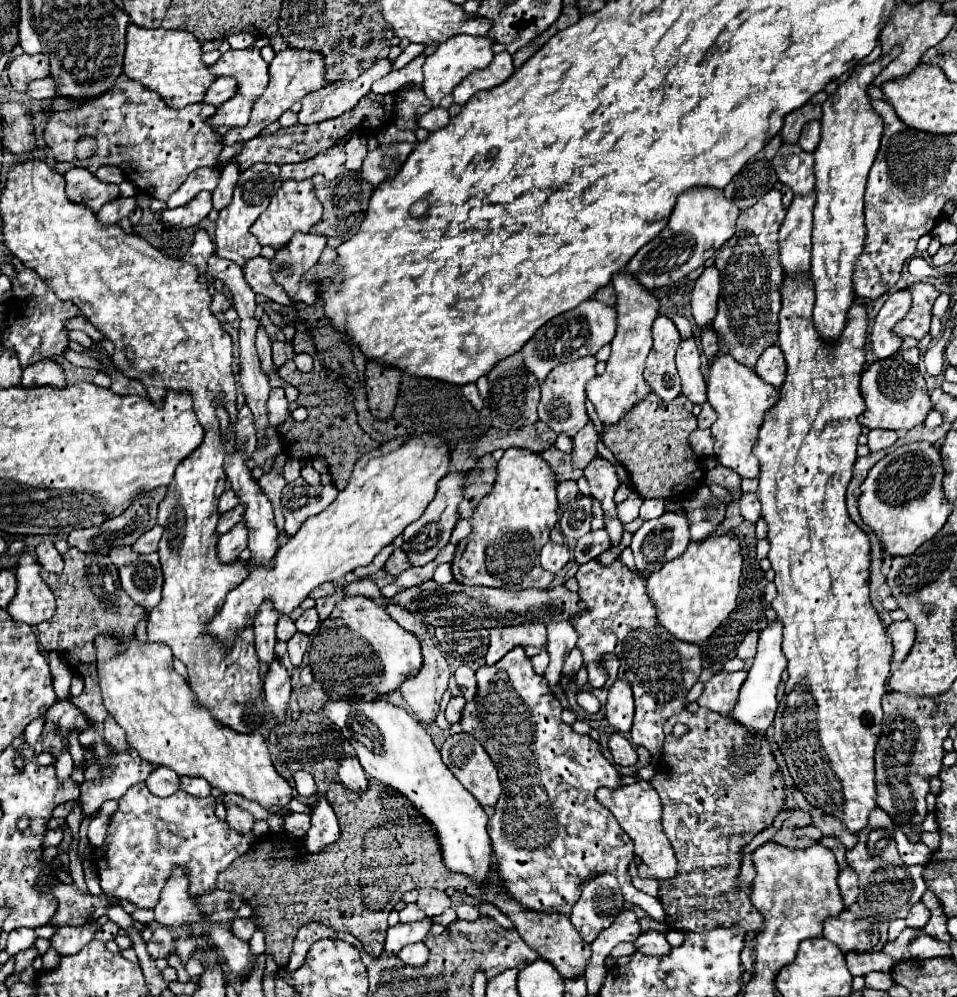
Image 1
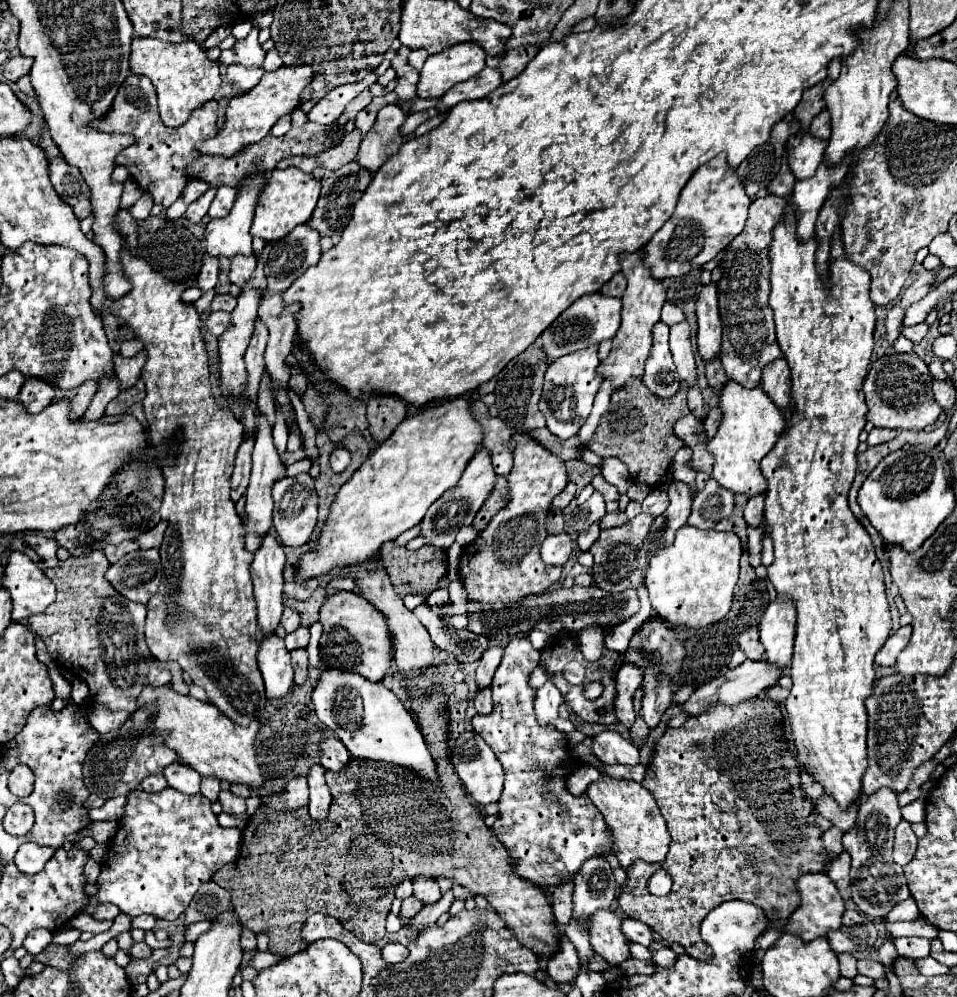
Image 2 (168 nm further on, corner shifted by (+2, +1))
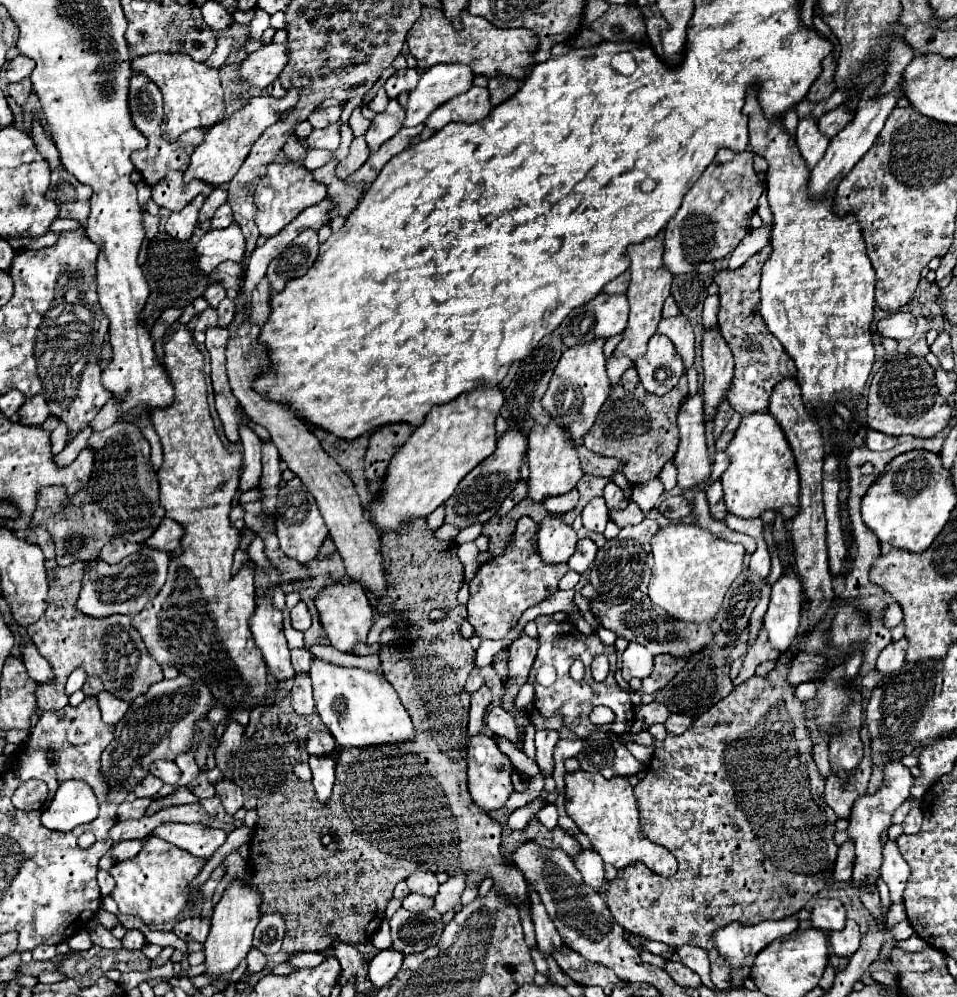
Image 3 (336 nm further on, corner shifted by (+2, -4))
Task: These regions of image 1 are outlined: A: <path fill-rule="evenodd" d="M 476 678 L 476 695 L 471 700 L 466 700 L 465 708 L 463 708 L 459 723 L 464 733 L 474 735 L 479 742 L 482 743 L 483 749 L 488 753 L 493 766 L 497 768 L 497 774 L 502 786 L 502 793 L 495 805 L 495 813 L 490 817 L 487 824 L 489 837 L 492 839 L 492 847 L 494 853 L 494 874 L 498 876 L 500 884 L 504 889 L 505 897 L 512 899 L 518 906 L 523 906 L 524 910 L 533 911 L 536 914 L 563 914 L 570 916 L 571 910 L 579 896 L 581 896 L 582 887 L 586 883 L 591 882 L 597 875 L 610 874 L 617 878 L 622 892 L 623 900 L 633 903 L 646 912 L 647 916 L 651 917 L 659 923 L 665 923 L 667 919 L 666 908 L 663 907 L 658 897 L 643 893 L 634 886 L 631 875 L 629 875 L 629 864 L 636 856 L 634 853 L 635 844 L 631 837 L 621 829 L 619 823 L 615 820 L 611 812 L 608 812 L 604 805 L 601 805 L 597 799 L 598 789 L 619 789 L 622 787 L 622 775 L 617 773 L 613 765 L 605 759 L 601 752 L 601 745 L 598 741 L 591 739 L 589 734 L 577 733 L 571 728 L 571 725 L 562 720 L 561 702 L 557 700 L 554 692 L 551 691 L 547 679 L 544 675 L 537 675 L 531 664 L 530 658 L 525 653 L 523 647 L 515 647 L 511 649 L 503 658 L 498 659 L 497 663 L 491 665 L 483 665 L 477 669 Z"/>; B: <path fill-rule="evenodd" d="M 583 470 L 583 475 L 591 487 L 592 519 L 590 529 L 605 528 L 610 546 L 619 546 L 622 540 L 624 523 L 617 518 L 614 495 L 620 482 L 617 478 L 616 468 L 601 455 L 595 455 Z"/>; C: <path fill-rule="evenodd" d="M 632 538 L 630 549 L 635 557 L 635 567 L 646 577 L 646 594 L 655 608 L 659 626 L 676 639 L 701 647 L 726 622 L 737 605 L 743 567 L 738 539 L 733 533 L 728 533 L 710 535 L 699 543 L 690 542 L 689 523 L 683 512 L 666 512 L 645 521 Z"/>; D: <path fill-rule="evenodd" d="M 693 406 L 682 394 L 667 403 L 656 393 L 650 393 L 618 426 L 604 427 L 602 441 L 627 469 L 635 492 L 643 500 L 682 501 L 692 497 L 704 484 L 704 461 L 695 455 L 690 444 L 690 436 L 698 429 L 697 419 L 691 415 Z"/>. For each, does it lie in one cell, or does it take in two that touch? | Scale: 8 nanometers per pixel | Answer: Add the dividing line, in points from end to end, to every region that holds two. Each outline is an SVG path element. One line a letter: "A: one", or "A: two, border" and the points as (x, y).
A: one
B: two, border (591, 498), (595, 498), (601, 506), (604, 527)
C: two, border (690, 542), (680, 555), (668, 560), (647, 578)
D: one

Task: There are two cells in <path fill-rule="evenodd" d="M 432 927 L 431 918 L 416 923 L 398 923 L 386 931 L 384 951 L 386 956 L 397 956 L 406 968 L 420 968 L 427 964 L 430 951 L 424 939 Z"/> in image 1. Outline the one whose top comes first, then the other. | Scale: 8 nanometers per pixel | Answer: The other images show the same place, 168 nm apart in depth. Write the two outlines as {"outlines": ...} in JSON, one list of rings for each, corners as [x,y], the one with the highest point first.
{"outlines":[[[[427,917],[423,921],[416,923],[398,923],[395,927],[389,927],[386,931],[384,951],[386,956],[396,956],[402,947],[424,941],[429,935],[432,927],[431,918]]],[[[418,941],[417,943],[411,943],[406,945],[406,947],[402,947],[396,956],[399,957],[400,962],[406,968],[420,968],[427,964],[429,955],[430,951],[425,946],[425,942]]]]}

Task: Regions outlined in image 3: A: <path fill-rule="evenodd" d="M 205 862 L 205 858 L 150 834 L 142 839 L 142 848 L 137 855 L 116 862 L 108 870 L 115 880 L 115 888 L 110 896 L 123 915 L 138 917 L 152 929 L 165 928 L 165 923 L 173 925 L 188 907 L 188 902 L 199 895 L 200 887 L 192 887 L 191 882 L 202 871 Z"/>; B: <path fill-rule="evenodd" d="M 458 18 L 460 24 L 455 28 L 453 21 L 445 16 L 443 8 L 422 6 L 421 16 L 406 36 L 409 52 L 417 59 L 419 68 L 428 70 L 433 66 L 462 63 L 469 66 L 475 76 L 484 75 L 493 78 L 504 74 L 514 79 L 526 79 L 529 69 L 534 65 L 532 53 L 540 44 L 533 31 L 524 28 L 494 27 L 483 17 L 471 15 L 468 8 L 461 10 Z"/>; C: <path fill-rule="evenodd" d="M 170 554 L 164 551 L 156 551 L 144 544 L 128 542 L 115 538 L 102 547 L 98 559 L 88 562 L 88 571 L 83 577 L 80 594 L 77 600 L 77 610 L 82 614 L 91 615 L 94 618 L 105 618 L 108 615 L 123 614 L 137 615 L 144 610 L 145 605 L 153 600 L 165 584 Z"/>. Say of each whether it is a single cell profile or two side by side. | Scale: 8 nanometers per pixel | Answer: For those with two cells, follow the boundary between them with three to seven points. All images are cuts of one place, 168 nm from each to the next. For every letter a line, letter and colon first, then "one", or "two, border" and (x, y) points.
A: one
B: one
C: two, border (142, 544), (138, 550), (115, 563), (109, 563), (98, 558)

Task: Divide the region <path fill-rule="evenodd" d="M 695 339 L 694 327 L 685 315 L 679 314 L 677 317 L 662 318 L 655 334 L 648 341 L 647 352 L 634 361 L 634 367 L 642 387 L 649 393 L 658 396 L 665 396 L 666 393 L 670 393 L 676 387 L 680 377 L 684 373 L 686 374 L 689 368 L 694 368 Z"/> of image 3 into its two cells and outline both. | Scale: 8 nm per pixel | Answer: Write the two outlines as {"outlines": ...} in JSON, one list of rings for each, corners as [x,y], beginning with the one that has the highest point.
{"outlines":[[[[679,314],[677,317],[662,318],[656,333],[664,334],[671,340],[679,357],[683,360],[685,372],[689,368],[694,368],[696,334],[694,334],[692,323],[685,315]]],[[[656,333],[648,341],[645,355],[634,361],[642,387],[654,395],[665,396],[670,393],[686,374],[683,360],[675,346],[664,334]]]]}

